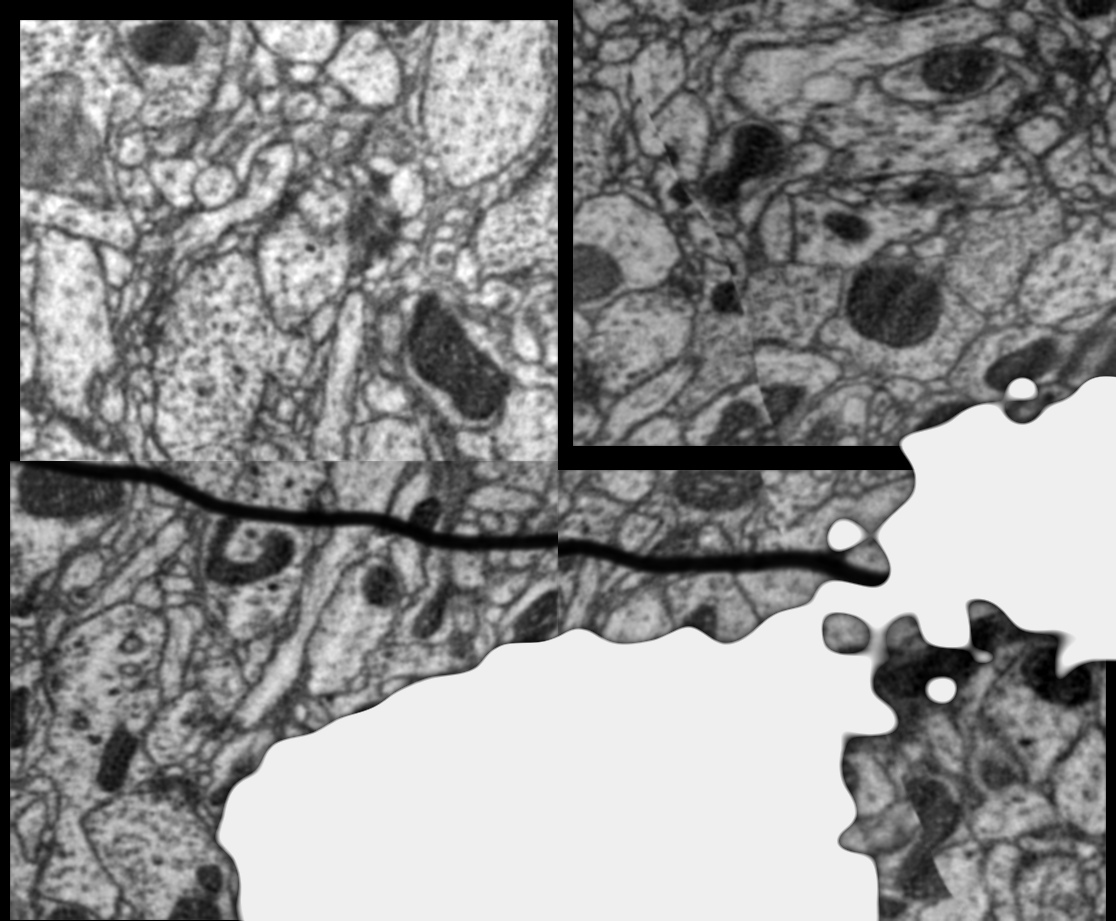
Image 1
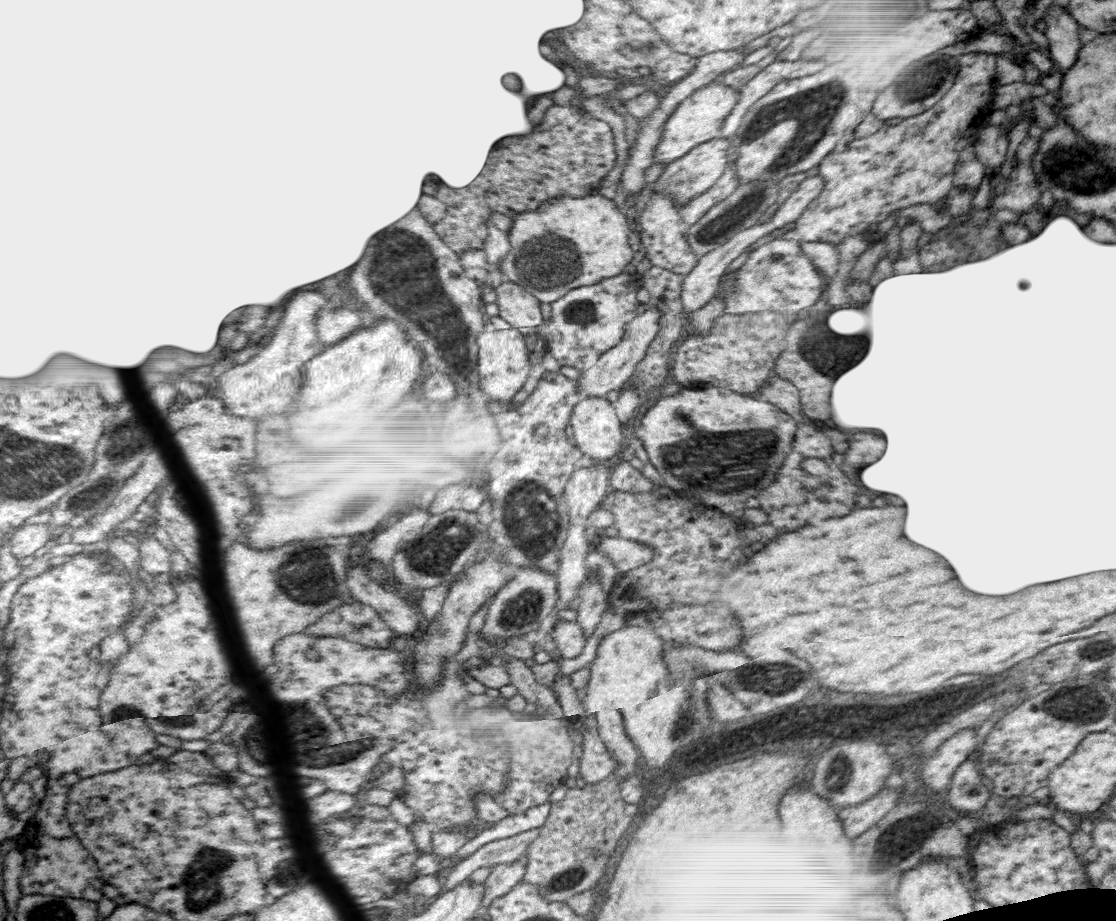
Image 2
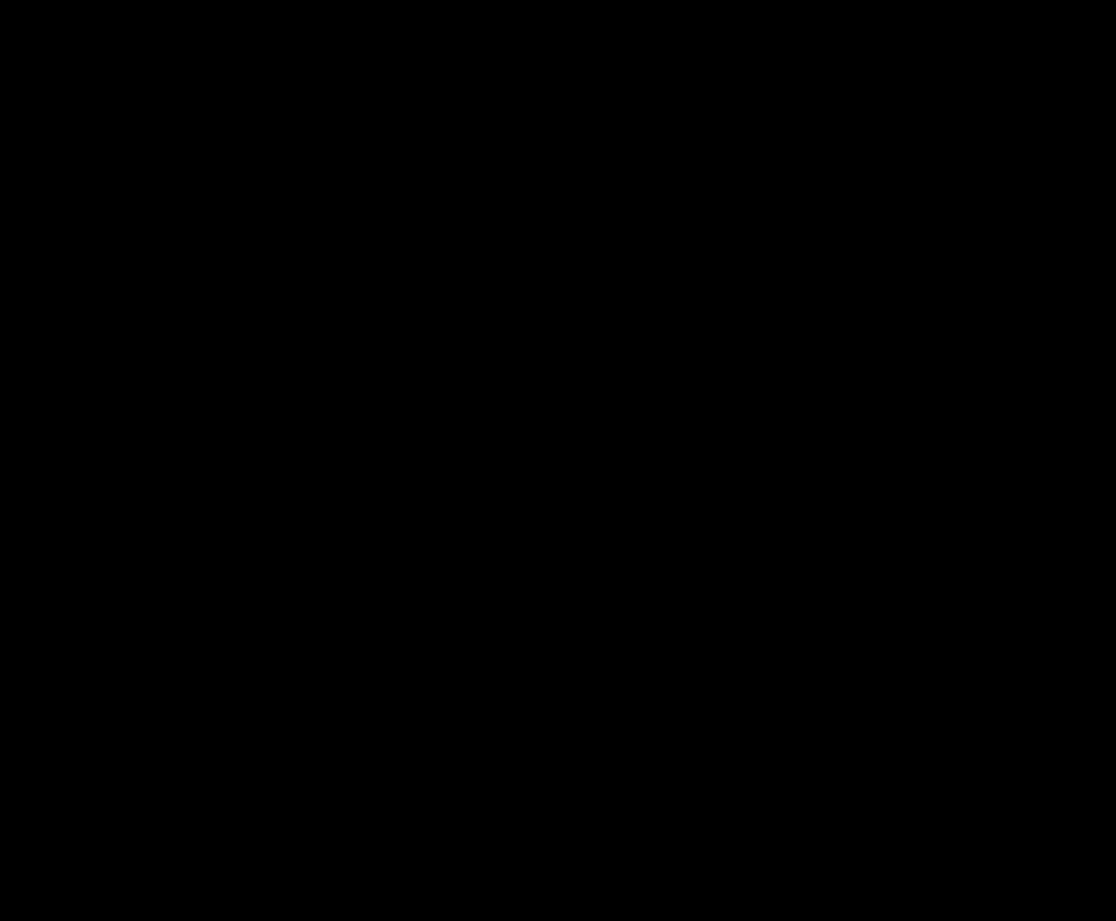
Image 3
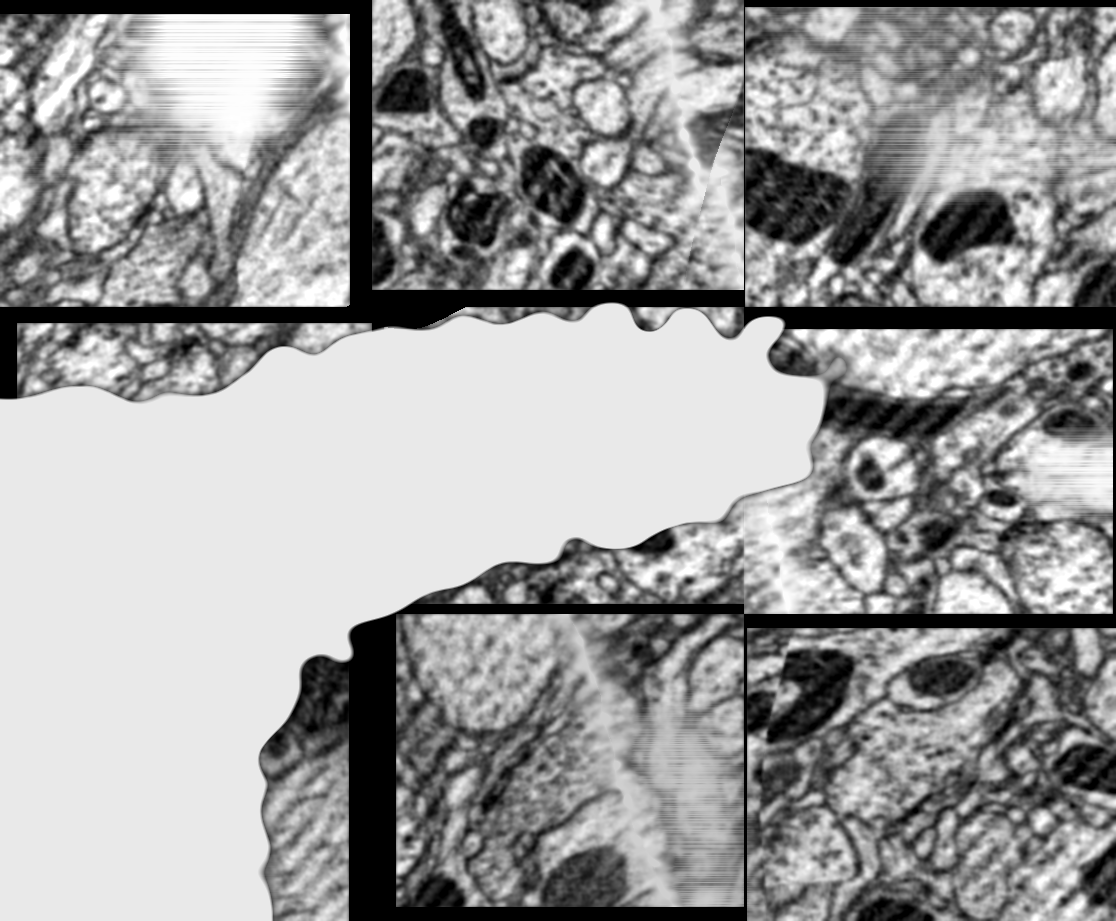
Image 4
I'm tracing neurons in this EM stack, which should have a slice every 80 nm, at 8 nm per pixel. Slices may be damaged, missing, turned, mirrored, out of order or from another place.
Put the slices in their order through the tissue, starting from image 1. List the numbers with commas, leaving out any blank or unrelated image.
1, 2, 4

